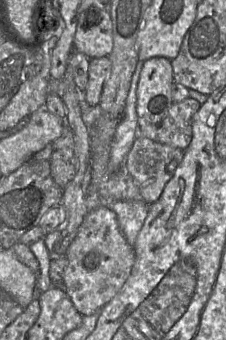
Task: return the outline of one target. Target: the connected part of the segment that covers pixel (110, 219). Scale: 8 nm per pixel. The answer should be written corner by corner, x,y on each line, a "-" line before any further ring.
107,205
93,207
85,216
67,252
62,287
82,316
89,316
111,301
124,285
135,263
135,250
124,237
117,215

